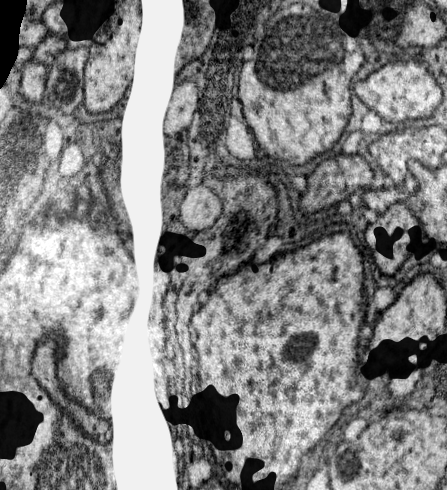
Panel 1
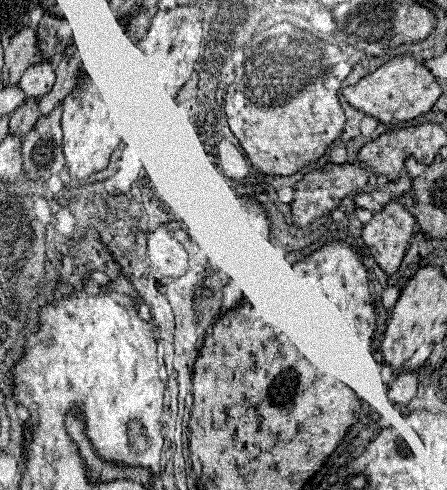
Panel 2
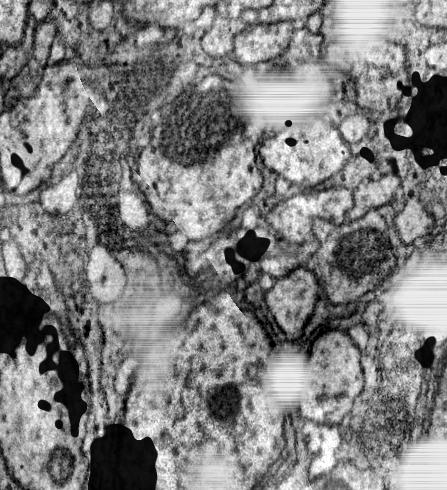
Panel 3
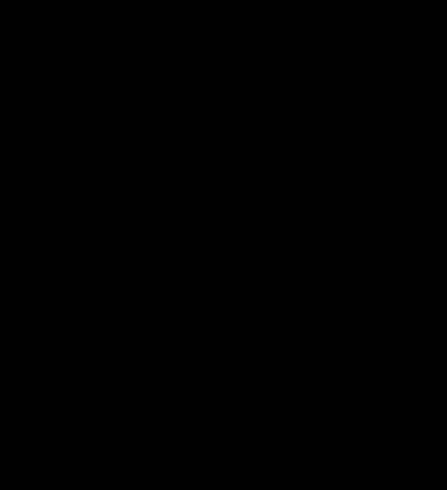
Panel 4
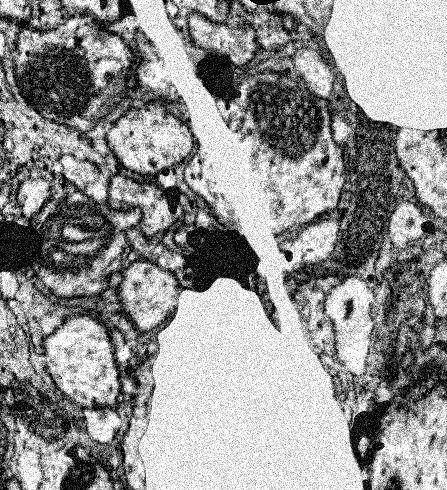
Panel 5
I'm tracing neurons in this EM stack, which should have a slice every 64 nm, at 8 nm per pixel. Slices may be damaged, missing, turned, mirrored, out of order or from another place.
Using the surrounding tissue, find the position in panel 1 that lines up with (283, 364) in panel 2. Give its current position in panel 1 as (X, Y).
(304, 330)

